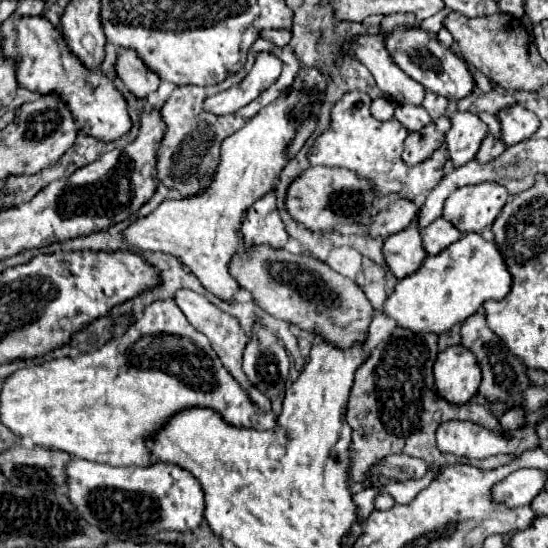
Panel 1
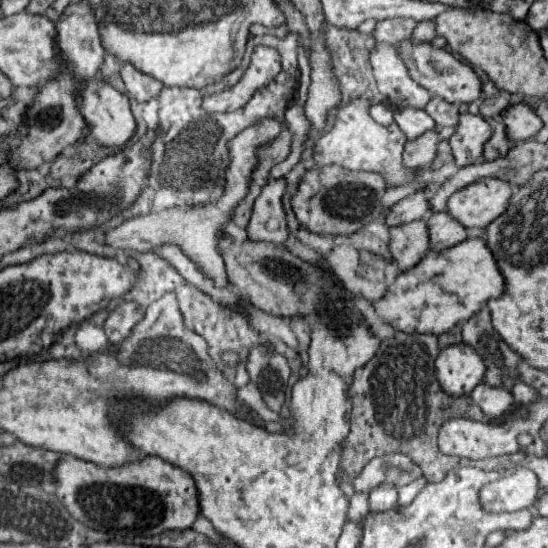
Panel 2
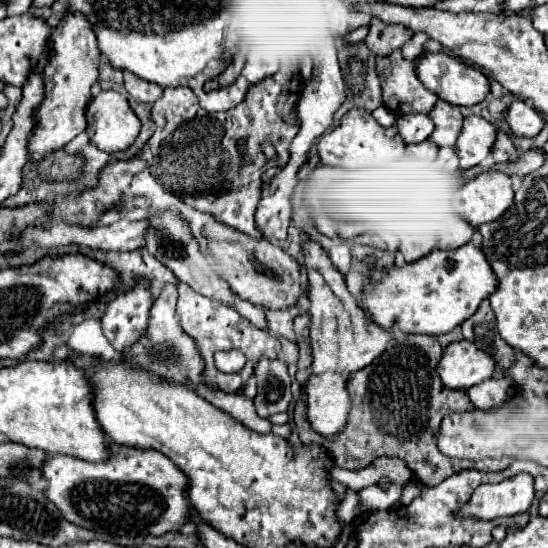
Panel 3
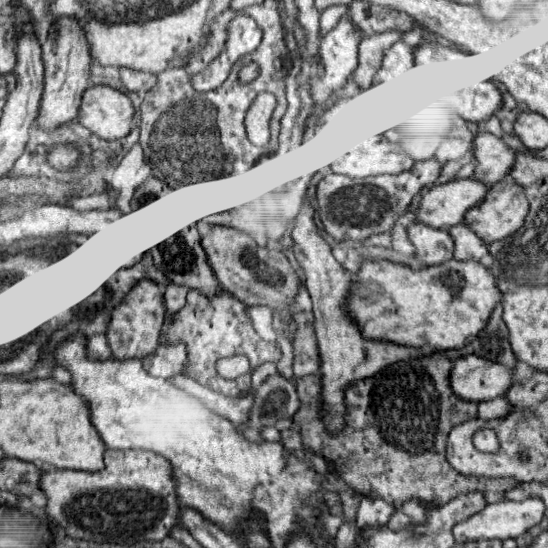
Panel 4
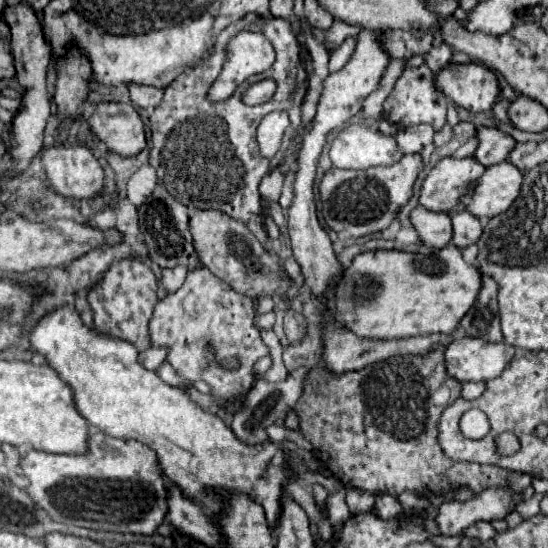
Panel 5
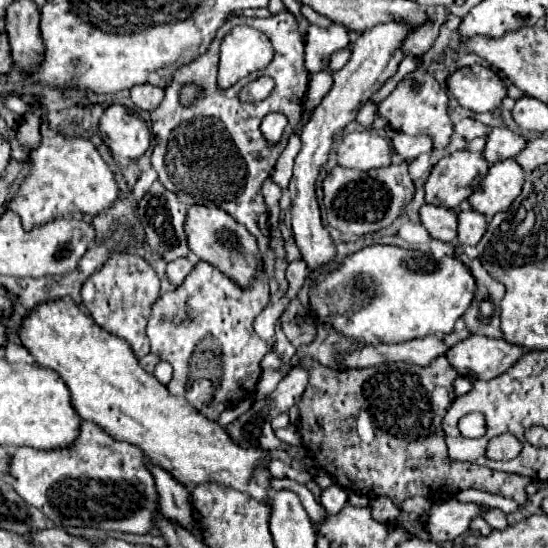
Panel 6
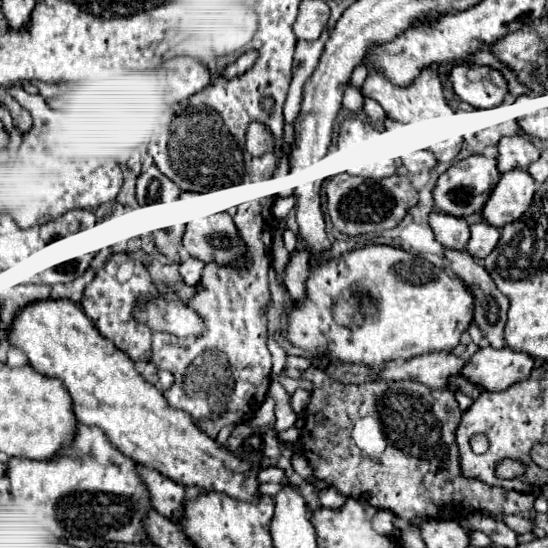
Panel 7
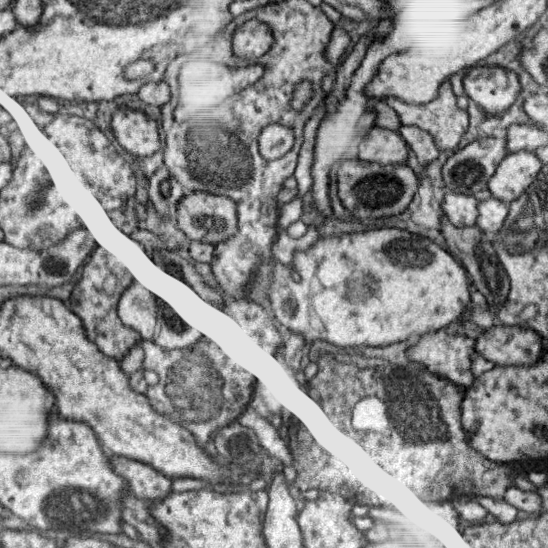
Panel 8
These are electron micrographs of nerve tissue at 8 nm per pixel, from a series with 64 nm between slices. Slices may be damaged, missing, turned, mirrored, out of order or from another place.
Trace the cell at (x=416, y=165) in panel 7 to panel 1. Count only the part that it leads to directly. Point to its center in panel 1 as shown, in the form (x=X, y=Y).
(x=413, y=117)

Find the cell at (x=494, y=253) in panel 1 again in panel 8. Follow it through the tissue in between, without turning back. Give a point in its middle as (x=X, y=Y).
(x=379, y=288)

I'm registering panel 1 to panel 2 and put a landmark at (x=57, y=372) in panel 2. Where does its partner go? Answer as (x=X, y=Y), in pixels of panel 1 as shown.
(x=57, y=372)

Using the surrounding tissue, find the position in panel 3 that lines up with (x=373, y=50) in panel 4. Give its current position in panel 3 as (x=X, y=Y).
(x=388, y=74)

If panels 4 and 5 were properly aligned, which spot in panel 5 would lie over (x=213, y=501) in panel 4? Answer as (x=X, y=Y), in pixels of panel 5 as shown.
(x=211, y=498)

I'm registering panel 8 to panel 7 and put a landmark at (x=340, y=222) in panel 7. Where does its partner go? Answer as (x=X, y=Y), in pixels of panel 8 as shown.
(x=350, y=208)

